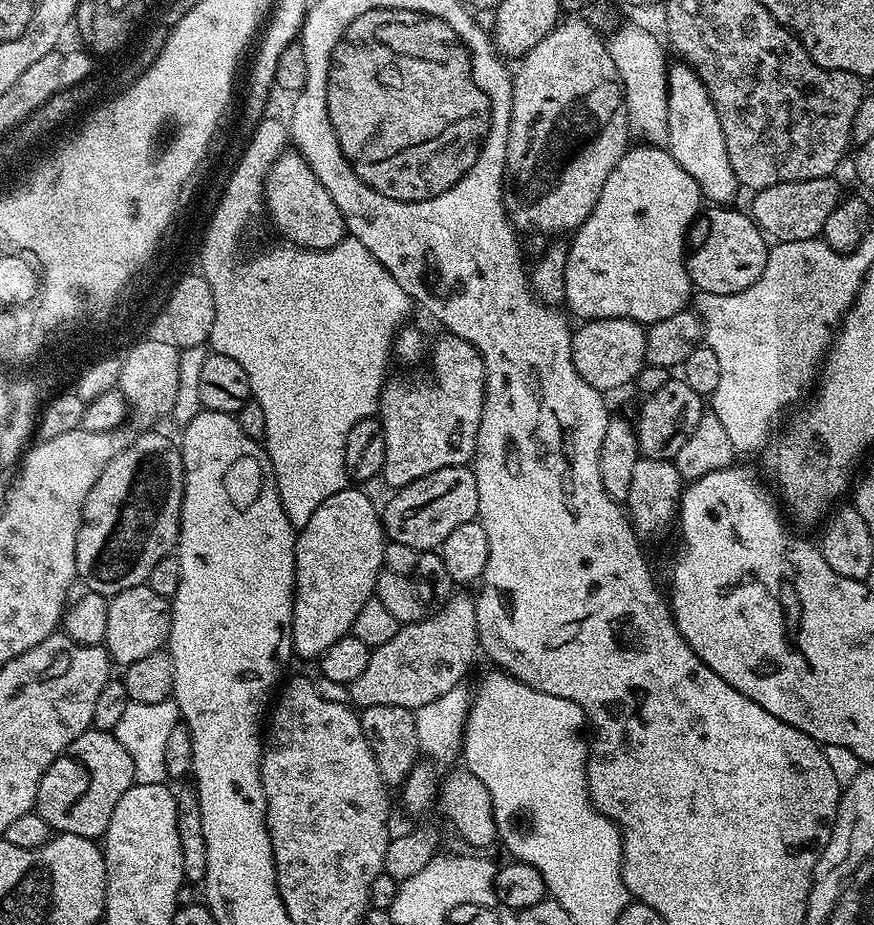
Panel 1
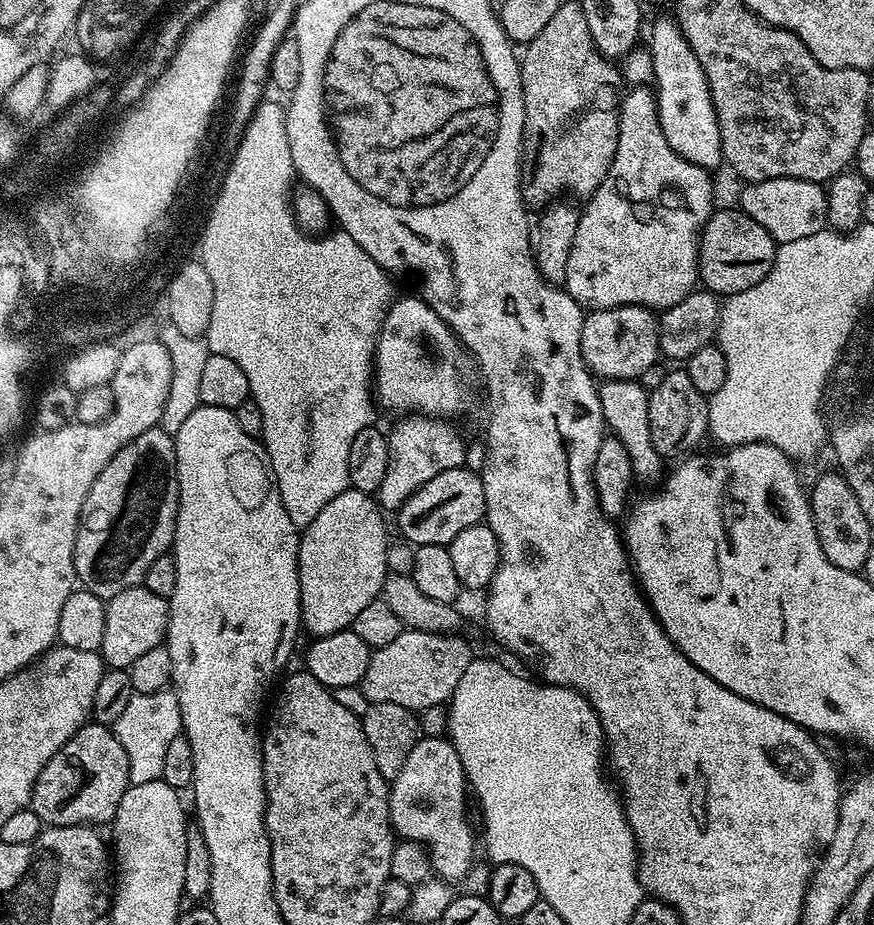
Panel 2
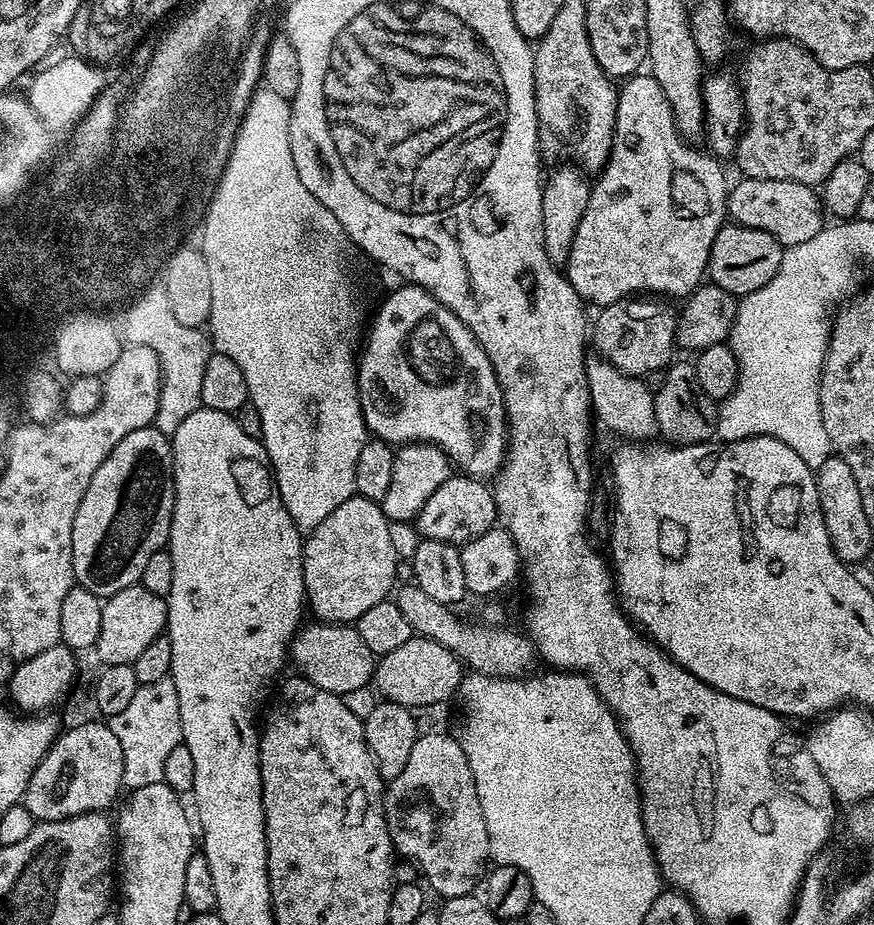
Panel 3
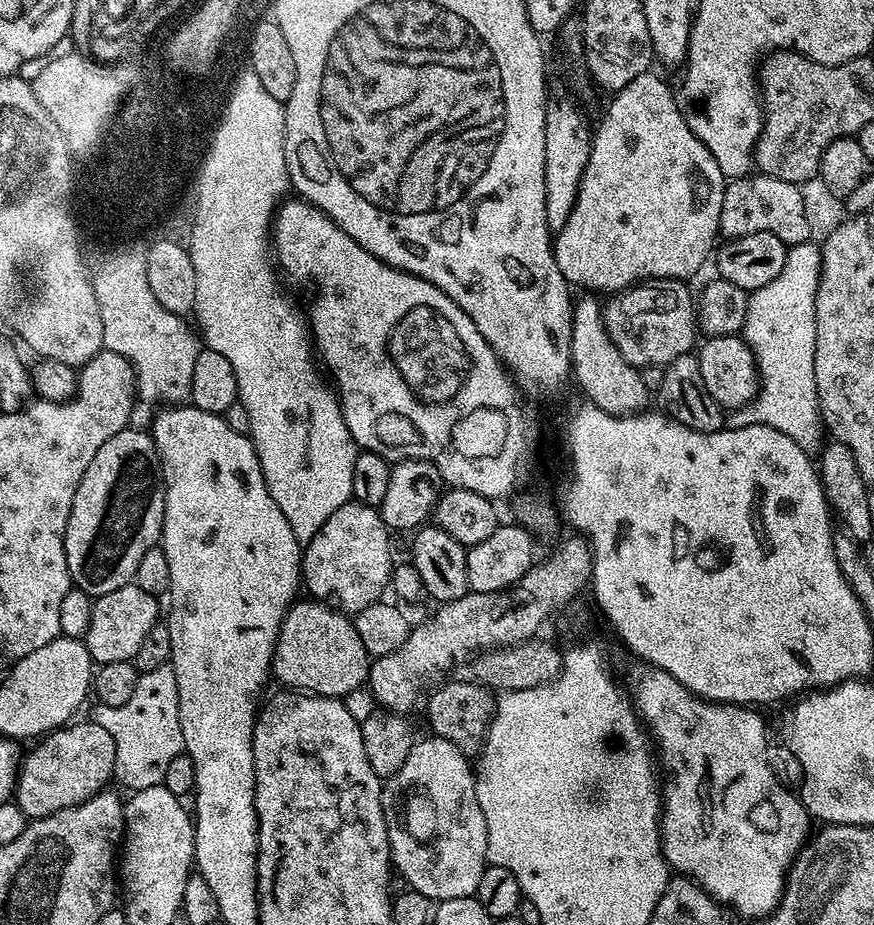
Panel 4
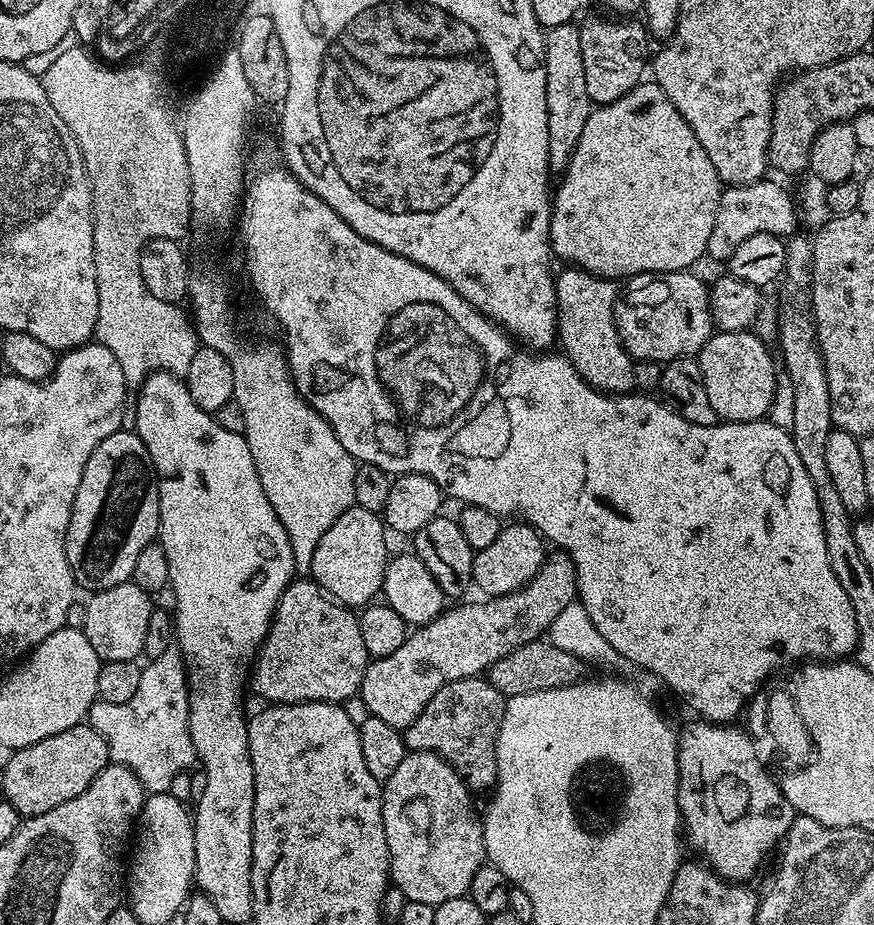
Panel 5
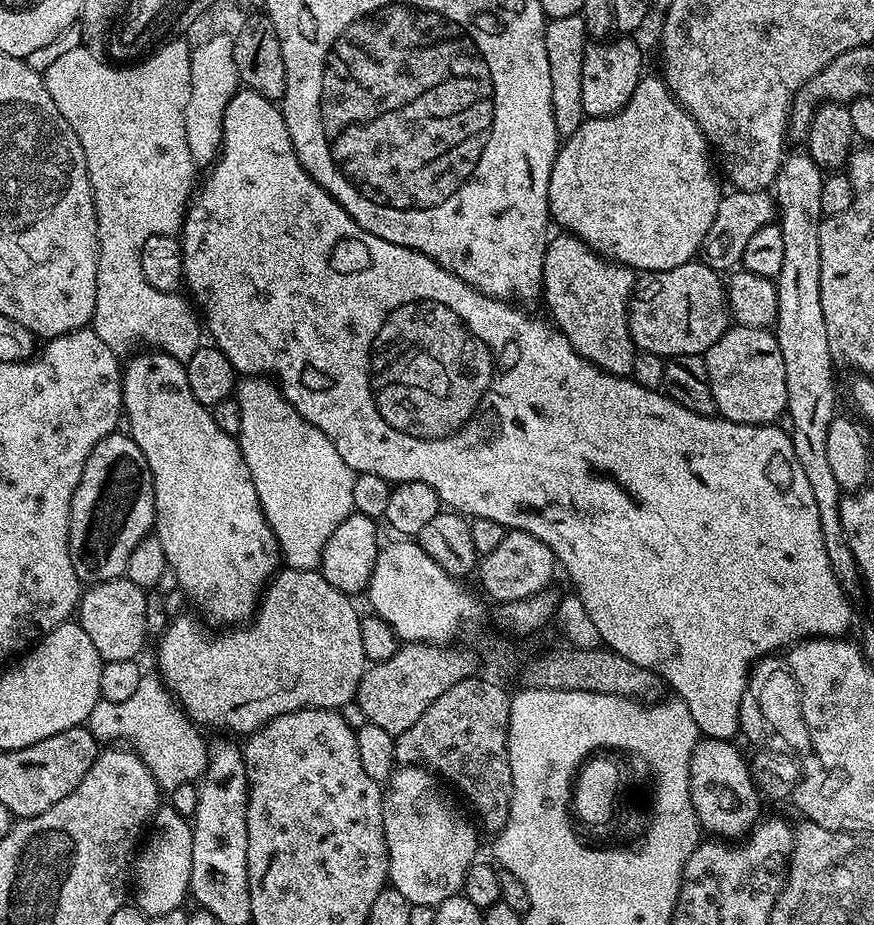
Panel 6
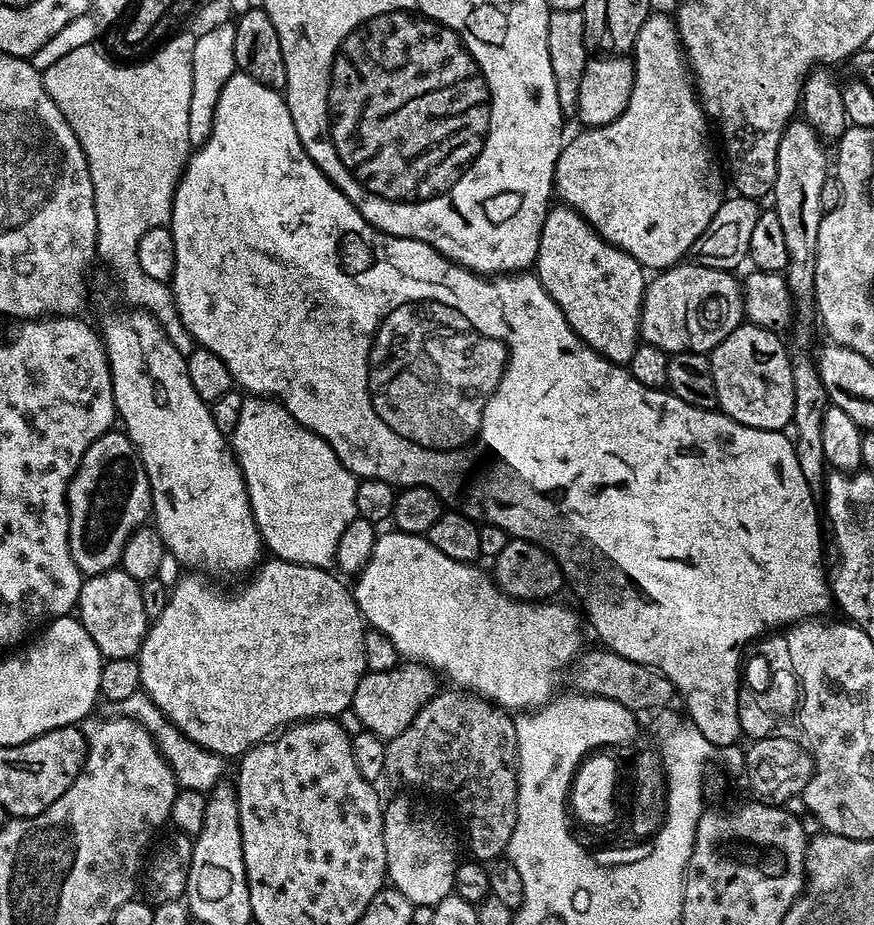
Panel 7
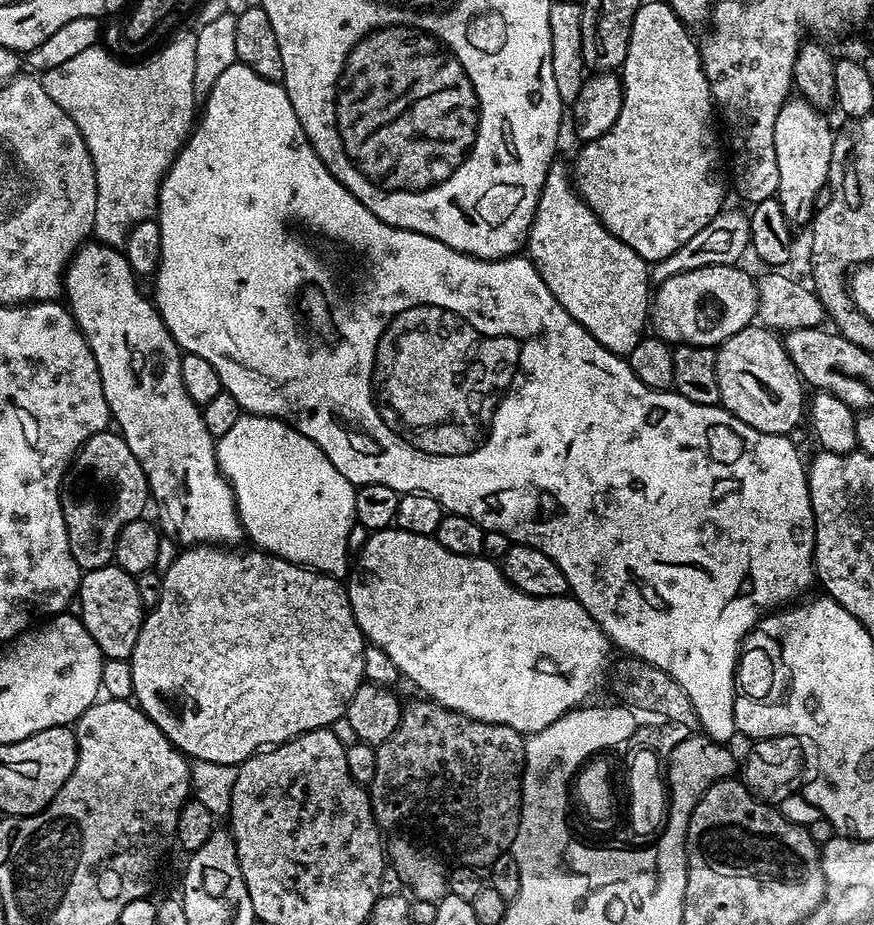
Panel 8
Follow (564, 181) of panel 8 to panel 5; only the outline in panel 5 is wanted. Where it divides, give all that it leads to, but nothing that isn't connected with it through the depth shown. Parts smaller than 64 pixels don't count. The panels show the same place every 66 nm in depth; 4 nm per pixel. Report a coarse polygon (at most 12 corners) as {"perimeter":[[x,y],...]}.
{"perimeter":[[557,271],[563,355],[592,388],[628,394],[617,281]]}

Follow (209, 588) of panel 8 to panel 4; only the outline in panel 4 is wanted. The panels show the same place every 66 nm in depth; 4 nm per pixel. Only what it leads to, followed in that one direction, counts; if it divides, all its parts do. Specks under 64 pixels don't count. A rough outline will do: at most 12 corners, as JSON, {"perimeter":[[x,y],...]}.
{"perimeter":[[297,599],[271,675],[288,690],[343,698],[370,657],[353,621]]}

